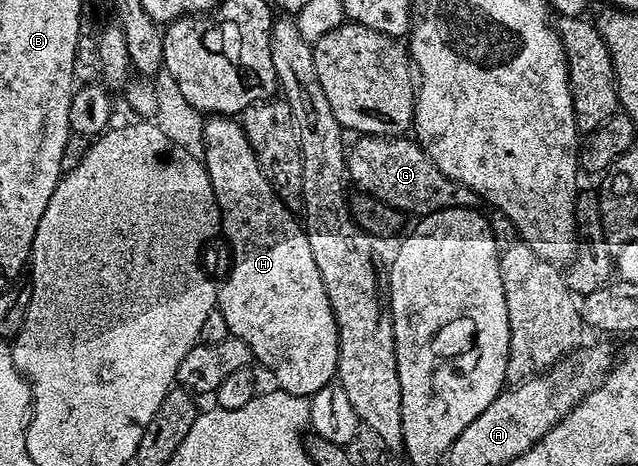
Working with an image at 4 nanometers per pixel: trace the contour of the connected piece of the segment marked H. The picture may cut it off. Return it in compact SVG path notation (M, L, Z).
M209 116L204 119L202 128L203 140L203 165L211 180L211 188L215 192L215 200L217 206L221 210L221 230L223 238L229 241L229 250L233 253L233 267L229 270L229 279L225 283L220 283L217 292L216 309L223 312L223 320L227 320L227 328L230 335L239 340L243 340L243 344L247 344L247 348L251 348L254 359L259 363L262 362L267 369L273 373L273 378L278 382L280 389L287 394L299 396L302 400L308 399L315 392L319 392L319 388L330 385L337 376L337 361L339 360L339 332L337 331L337 321L335 320L335 312L331 312L331 300L327 300L327 288L323 288L323 280L319 276L319 267L315 265L315 256L311 256L311 244L305 235L304 225L299 221L298 215L294 211L285 207L285 202L273 185L267 180L267 176L261 171L261 166L257 163L257 152L251 148L251 144L245 136L245 127L240 121L234 120L229 116Z

